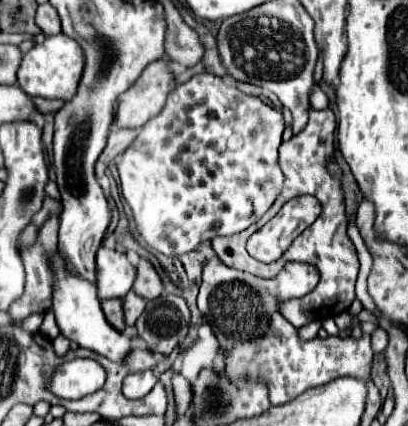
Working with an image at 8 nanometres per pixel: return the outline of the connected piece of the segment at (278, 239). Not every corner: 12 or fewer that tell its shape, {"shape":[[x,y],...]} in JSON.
{"shape":[[316,197],[290,199],[248,239],[248,253],[276,261],[318,217]]}

